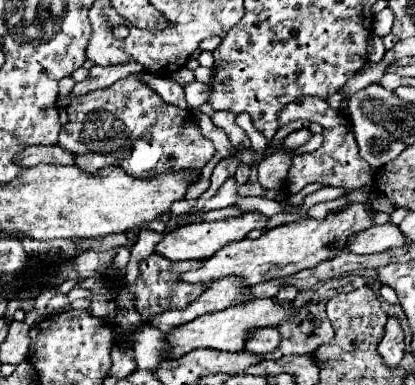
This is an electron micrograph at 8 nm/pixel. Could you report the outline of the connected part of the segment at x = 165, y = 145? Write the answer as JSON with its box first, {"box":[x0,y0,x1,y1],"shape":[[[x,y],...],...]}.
{"box":[58,76,214,178],"shape":[[[128,76],[124,80],[118,80],[116,84],[94,90],[82,96],[76,96],[68,108],[68,124],[60,132],[58,144],[64,150],[70,150],[76,154],[76,166],[84,168],[86,172],[96,172],[104,166],[120,166],[124,172],[136,178],[152,178],[160,172],[174,172],[174,170],[196,170],[200,172],[204,164],[214,156],[214,144],[200,134],[200,128],[196,124],[196,116],[192,110],[176,108],[168,102],[164,102],[152,88],[148,88],[138,76]]]}

